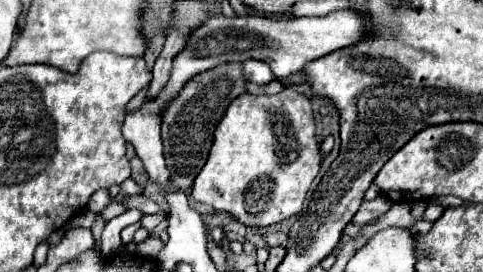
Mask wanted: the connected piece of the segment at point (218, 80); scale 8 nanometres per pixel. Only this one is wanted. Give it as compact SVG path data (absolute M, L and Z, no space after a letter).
M222 63L204 73L194 75L176 95L176 99L168 103L162 117L162 143L166 165L170 169L170 187L182 191L192 187L198 171L202 171L208 159L216 125L224 117L224 111L232 103L232 99L240 97L242 93L246 93L242 63Z

